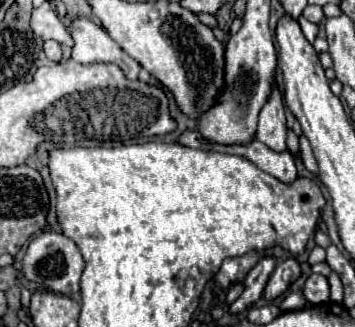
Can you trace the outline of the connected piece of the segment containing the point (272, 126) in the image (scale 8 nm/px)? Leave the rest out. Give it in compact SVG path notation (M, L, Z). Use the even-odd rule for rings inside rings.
M274 88L270 100L260 112L260 122L258 122L258 132L256 140L266 144L274 152L284 152L286 150L286 116L284 116L284 106L278 88Z

